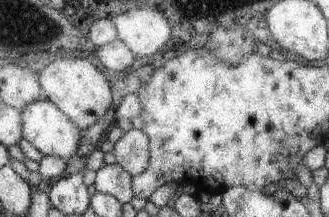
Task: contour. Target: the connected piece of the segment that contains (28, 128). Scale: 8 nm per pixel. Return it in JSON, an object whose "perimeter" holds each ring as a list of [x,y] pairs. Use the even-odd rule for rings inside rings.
{"perimeter":[[[47,99],[29,103],[20,115],[23,140],[43,156],[67,162],[78,154],[81,130]]]}

